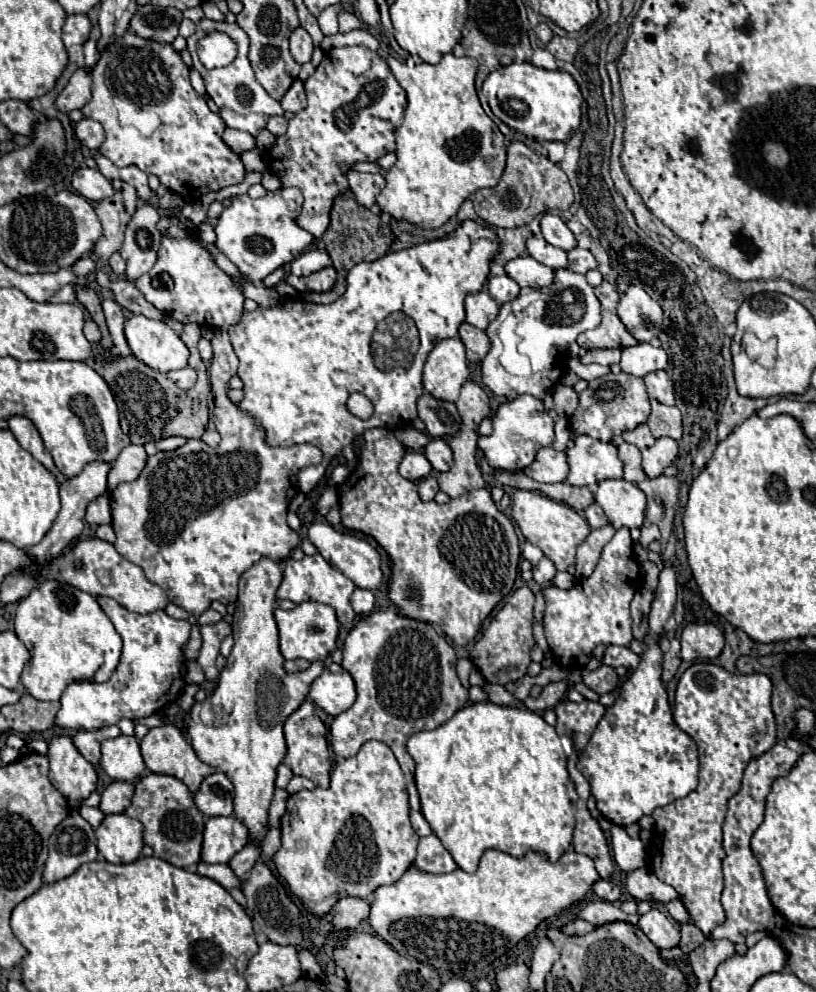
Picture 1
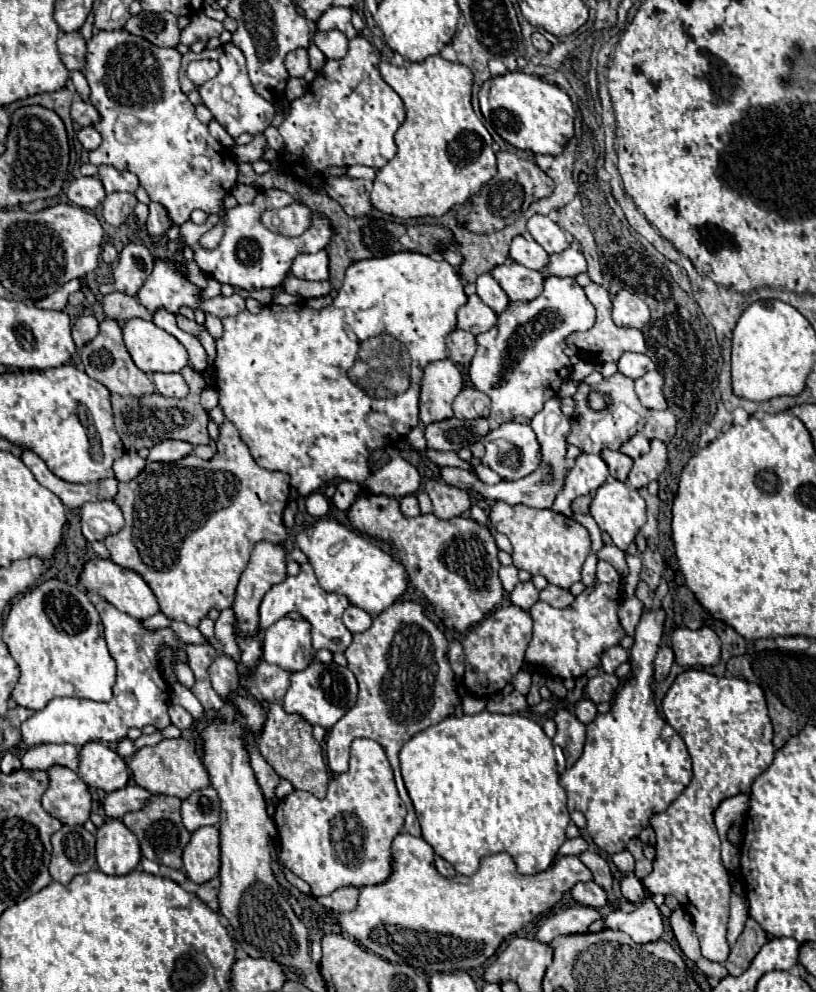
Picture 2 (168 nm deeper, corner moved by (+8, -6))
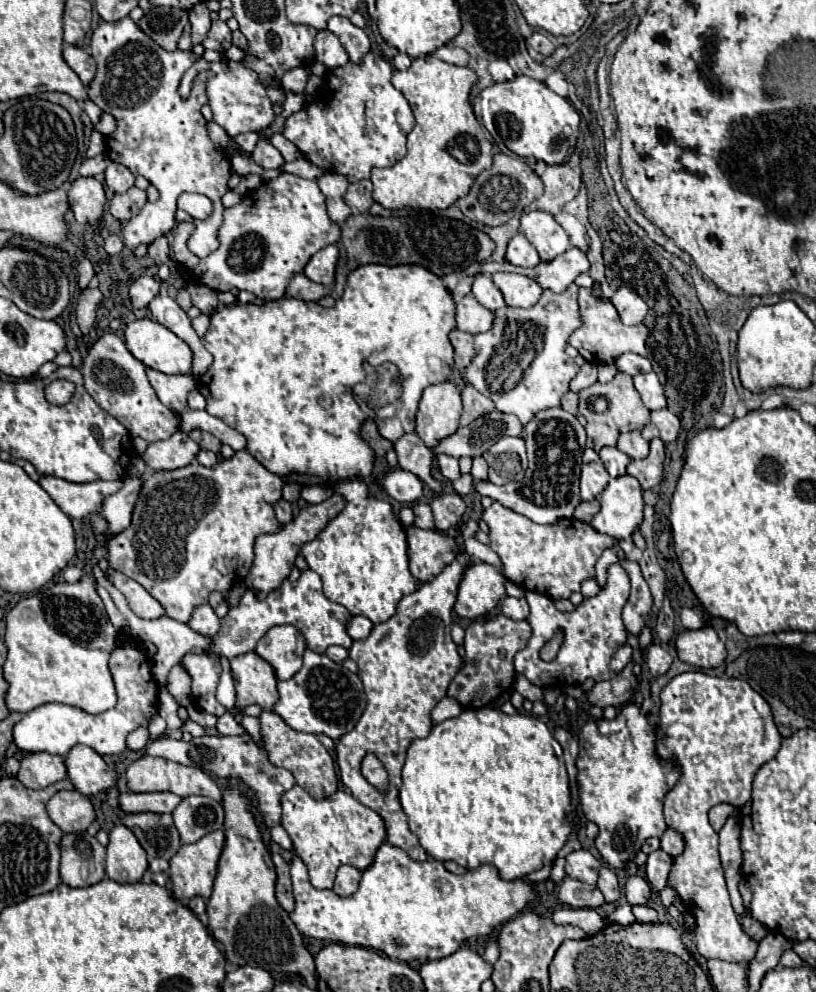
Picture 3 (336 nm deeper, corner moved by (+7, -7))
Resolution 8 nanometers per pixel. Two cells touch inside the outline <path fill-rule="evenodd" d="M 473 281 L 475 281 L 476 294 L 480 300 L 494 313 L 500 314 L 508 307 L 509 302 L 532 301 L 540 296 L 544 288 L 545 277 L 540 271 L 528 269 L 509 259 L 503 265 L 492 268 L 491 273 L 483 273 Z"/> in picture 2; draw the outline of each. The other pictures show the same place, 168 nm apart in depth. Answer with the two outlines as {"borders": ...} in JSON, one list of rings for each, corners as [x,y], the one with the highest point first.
{"borders":[[[[511,259],[492,268],[491,275],[506,292],[509,302],[532,301],[544,288],[545,277],[540,271],[523,267]]],[[[483,273],[474,278],[476,284],[476,294],[480,300],[488,305],[494,313],[500,314],[509,305],[509,299],[506,292],[498,285],[491,273]]]]}

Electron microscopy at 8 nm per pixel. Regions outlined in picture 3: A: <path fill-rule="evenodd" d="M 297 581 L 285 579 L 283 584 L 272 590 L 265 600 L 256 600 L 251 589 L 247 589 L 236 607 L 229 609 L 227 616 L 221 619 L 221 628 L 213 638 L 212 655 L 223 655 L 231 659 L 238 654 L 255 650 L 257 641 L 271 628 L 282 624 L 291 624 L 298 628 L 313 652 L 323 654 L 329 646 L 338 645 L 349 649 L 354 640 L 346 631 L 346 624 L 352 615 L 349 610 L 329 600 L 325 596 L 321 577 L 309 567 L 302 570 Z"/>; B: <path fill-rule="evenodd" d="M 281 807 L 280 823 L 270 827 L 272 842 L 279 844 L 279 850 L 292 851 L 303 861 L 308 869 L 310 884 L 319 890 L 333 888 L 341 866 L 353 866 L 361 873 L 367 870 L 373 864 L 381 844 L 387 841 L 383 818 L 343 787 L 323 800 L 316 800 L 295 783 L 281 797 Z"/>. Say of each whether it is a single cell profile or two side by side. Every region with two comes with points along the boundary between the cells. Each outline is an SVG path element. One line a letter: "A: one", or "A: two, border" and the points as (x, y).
A: one
B: two, border (280, 823), (290, 839), (292, 850)

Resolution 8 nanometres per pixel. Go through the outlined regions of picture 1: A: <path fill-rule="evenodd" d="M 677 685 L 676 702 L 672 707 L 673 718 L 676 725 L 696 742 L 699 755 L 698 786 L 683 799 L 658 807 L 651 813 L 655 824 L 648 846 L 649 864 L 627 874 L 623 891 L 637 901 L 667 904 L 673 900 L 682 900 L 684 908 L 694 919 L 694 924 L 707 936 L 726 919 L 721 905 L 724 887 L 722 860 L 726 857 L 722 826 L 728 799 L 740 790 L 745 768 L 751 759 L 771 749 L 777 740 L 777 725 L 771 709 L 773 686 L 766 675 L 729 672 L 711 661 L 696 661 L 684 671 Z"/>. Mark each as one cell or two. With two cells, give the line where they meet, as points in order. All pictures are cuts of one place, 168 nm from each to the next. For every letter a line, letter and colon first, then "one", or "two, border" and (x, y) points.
A: two, border (648, 866), (662, 881), (669, 884), (676, 891), (679, 899)

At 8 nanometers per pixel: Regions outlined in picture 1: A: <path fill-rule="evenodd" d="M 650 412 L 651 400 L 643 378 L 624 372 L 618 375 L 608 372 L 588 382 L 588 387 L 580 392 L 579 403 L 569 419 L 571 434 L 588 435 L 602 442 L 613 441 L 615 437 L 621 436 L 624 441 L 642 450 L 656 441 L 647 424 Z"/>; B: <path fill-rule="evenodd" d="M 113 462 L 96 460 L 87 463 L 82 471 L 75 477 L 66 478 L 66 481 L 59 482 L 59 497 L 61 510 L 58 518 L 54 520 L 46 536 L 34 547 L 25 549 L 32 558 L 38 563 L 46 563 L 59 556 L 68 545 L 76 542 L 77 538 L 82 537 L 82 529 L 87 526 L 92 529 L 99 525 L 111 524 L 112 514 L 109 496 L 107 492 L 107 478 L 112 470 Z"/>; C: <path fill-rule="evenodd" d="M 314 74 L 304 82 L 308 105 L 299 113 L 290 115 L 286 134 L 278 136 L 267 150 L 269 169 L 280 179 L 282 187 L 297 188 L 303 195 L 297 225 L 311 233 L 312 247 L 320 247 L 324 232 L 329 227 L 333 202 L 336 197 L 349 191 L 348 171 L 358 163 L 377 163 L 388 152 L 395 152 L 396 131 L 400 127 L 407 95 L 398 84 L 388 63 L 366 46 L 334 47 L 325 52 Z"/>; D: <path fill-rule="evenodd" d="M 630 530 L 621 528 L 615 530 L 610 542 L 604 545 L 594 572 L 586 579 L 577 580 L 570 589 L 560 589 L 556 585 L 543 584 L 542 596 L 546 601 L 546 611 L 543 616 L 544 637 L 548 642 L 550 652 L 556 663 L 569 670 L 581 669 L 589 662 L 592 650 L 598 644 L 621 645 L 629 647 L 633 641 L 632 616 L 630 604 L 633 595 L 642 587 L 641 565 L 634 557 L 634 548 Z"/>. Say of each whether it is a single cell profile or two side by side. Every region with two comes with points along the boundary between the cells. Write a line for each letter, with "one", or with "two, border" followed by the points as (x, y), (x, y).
A: two, border (646, 423), (640, 423), (633, 428), (624, 430), (621, 436)
B: two, border (105, 494), (96, 496), (85, 508), (84, 522), (87, 525)
C: one
D: one

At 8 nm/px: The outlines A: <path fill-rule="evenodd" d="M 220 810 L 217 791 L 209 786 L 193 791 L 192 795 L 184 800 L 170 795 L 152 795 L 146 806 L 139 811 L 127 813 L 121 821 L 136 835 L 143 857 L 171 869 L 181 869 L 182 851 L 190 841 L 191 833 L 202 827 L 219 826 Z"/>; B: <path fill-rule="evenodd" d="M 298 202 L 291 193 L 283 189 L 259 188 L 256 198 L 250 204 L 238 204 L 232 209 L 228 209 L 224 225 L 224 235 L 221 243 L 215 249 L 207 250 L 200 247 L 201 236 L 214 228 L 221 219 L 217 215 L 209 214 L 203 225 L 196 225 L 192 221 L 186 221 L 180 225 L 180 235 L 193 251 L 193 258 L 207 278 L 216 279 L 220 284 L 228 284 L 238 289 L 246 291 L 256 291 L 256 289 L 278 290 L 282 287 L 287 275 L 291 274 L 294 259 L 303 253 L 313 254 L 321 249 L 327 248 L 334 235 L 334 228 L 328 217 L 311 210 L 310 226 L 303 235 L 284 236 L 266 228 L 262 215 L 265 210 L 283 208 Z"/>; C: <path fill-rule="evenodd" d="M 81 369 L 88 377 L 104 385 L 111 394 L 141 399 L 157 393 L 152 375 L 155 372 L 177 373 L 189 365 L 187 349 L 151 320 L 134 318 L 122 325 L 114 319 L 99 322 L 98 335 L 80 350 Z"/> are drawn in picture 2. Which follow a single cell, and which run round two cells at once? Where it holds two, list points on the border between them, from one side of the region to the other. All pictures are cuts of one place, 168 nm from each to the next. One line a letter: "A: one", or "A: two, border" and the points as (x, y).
A: two, border (182, 800), (180, 804), (180, 818), (183, 826), (190, 833)
B: one
C: two, border (121, 325), (122, 340), (129, 356), (139, 368), (151, 375)

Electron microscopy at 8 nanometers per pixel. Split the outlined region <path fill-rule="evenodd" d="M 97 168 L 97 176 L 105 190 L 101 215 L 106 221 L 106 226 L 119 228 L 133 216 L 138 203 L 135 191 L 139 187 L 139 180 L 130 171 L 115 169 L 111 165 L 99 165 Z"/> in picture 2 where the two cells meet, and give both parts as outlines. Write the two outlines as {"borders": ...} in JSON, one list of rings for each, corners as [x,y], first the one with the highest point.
{"borders":[[[[99,165],[98,174],[104,186],[105,194],[112,192],[127,192],[135,194],[139,187],[139,180],[130,171],[115,169],[111,165]]],[[[112,192],[105,194],[101,204],[101,215],[106,221],[105,225],[110,228],[119,228],[130,216],[133,216],[136,203],[138,203],[137,197],[132,193]]]]}

